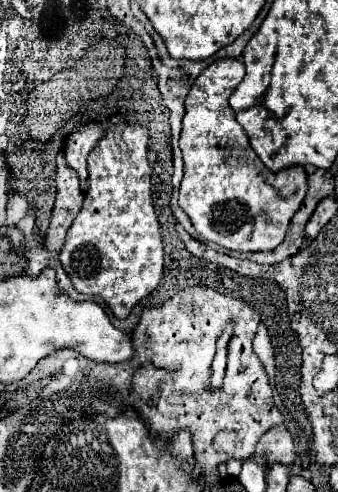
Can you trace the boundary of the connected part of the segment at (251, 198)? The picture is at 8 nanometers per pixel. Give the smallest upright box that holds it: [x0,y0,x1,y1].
[178,59,306,251]

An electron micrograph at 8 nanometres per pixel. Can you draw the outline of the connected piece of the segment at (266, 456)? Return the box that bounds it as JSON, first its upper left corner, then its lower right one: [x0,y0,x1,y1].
[254,425,296,471]

